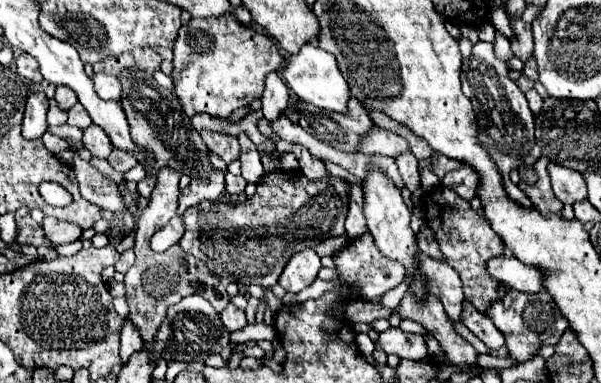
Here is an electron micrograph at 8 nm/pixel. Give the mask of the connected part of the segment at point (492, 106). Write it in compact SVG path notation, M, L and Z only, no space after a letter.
M478 42L472 48L472 56L462 60L462 92L472 100L478 116L480 144L490 152L504 176L520 164L520 158L530 152L534 140L534 114L528 108L524 92L508 78L508 62L496 58L494 44Z

